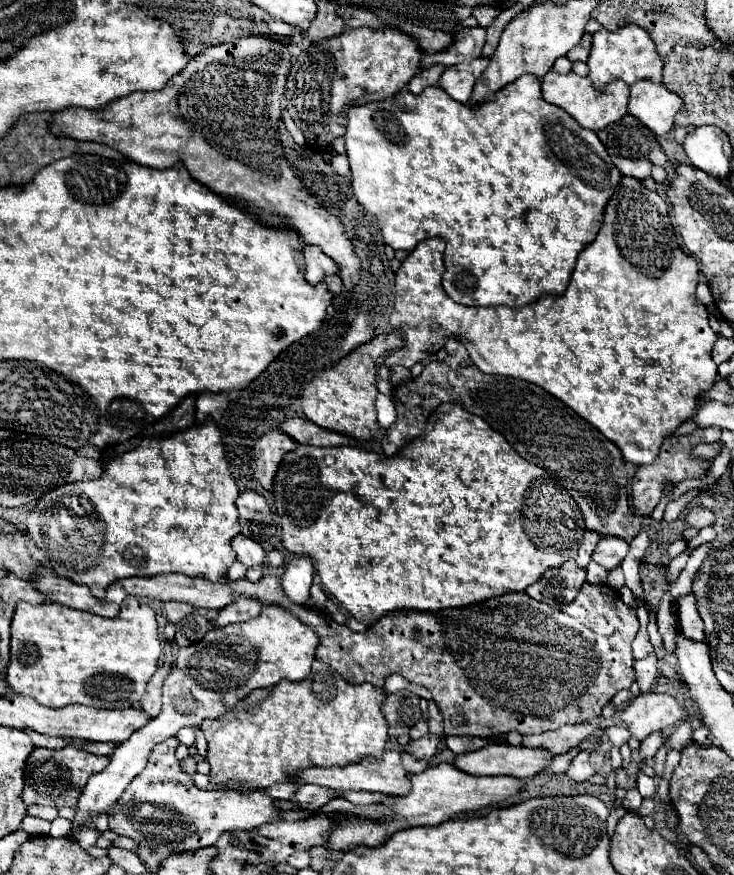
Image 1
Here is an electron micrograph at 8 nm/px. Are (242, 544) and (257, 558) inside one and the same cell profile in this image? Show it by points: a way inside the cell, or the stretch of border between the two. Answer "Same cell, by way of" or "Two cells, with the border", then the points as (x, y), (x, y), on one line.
Same cell, by way of (251, 548)

